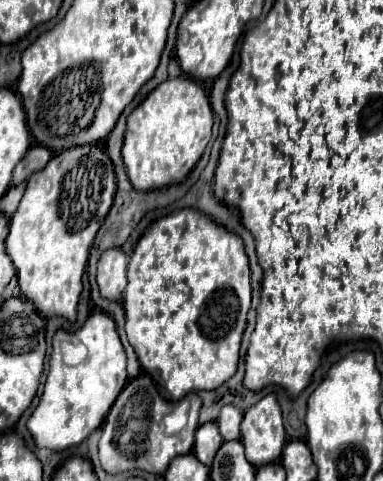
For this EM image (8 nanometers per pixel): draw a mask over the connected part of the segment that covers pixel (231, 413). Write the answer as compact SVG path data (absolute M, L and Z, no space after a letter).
M225 406L221 410L221 416L217 420L217 426L221 430L221 436L225 442L229 440L239 440L241 438L241 432L239 432L239 426L241 426L241 420L243 420L243 412L235 406Z

